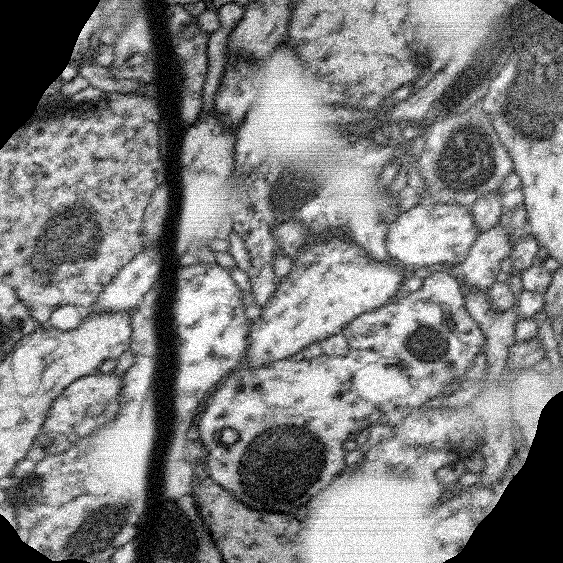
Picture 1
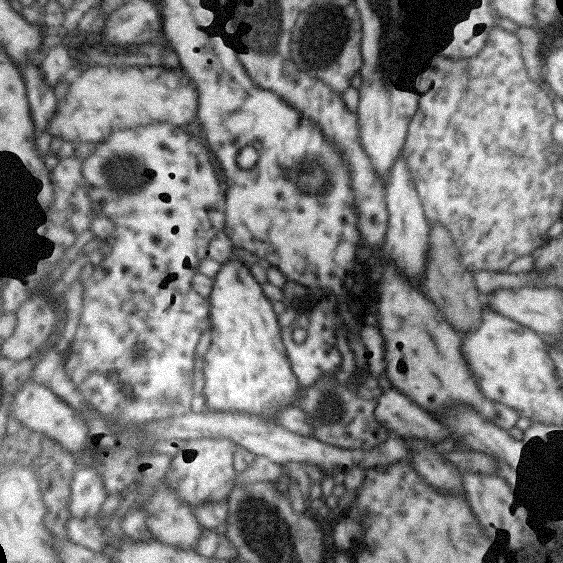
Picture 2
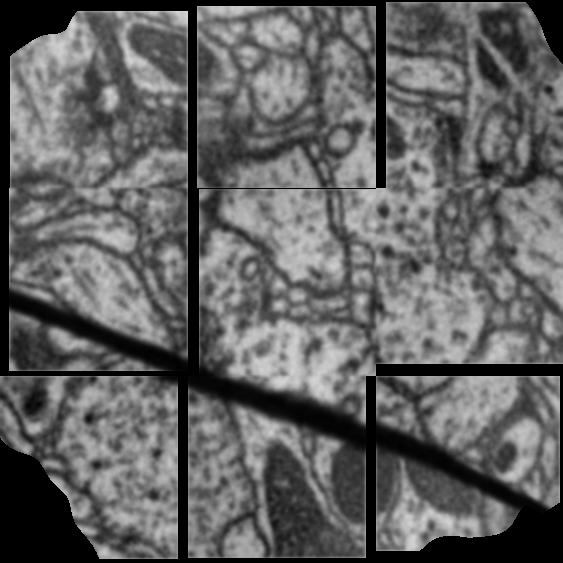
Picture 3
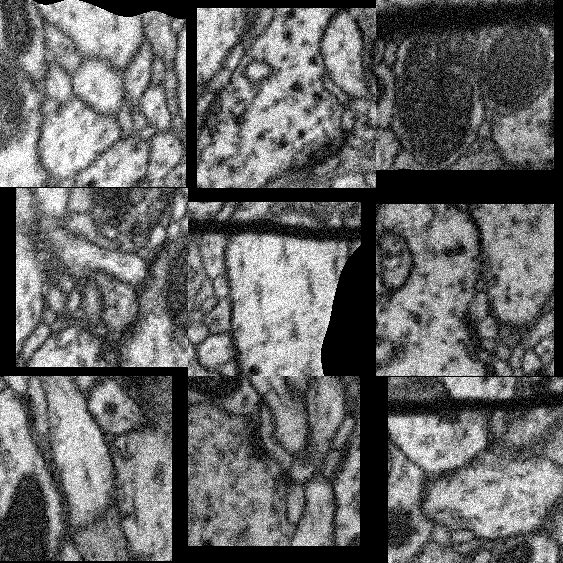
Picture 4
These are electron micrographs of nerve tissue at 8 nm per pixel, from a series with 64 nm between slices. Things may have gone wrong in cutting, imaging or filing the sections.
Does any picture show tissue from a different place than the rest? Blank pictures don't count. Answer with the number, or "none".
none

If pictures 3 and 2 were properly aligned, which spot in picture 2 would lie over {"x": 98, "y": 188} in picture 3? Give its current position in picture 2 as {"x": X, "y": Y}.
{"x": 396, "y": 455}

